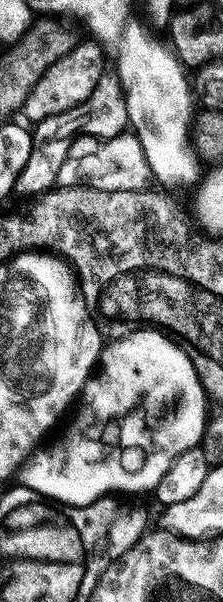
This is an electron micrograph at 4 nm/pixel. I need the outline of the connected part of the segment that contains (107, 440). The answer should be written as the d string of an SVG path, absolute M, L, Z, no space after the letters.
M151 326L136 331L140 332L132 332L105 348L103 345L98 367L84 383L84 391L71 413L72 421L63 425L64 433L53 444L37 447L19 465L19 483L23 487L55 503L72 504L75 508L113 494L124 494L120 492L151 493L158 482L162 482L162 474L170 470L174 458L203 441L206 397L190 358L171 336Z

